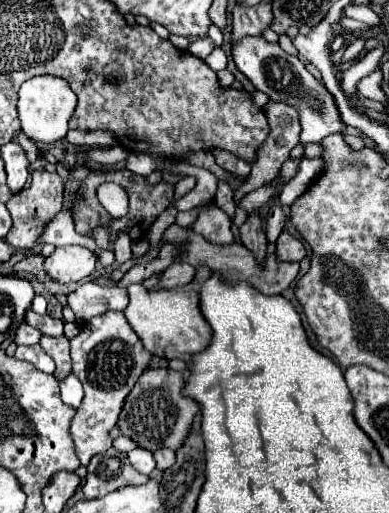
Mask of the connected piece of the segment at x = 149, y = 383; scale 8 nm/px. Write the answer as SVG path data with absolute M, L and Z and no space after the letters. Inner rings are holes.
M170 368L146 370L134 384L132 392L126 396L116 428L120 428L122 436L134 440L138 448L150 452L156 452L160 448L170 448L176 452L178 448L184 446L188 430L194 418L198 416L198 404L180 394L182 386L184 386L184 376L180 372L174 372Z

